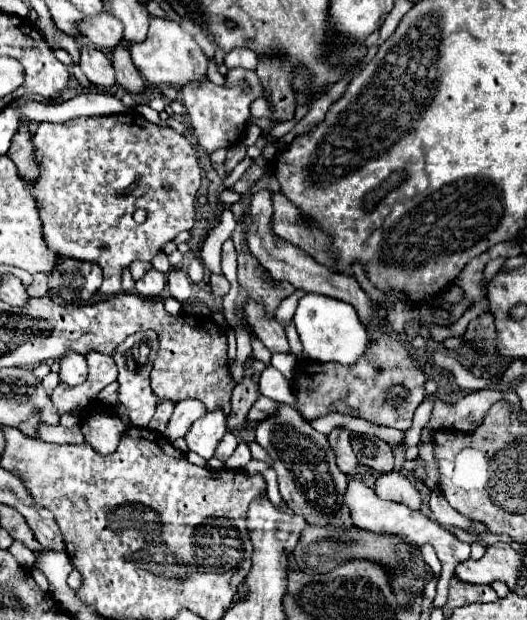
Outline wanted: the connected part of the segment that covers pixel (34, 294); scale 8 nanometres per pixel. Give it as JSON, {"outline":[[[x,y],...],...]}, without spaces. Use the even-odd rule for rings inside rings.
{"outline":[[[44,273],[35,274],[35,287],[28,289],[28,295],[32,298],[41,298],[49,291],[48,278]]]}

